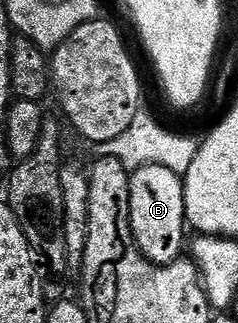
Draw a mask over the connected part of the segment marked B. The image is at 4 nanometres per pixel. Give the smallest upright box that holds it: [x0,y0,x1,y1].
[130,164,188,266]

